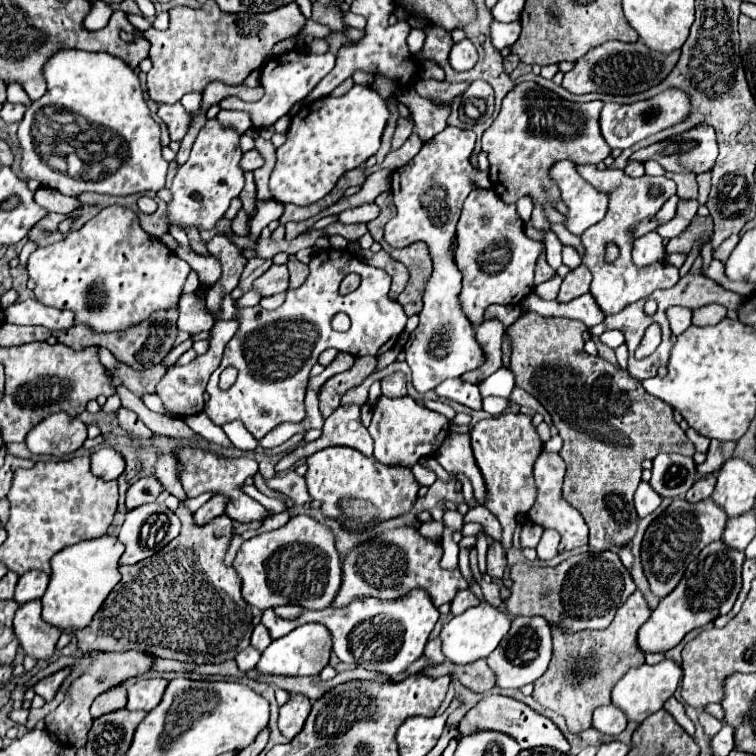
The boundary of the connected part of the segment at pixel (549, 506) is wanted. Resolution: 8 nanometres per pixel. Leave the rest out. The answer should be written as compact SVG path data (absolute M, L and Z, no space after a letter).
M542 451L534 463L534 477L536 477L536 487L538 487L538 499L536 499L534 507L530 509L530 521L538 523L546 529L556 529L560 533L563 546L558 547L559 553L586 545L588 543L588 527L586 527L582 515L562 499L562 481L564 481L562 457L558 453Z

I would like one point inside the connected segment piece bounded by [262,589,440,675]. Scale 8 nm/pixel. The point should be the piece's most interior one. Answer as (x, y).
(386, 636)

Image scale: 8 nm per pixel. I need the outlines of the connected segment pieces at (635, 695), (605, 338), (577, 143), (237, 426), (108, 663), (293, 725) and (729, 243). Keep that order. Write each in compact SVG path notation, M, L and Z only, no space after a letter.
M664 659L658 665L640 665L640 667L634 667L634 669L626 671L626 675L614 685L612 703L616 707L620 707L630 721L642 723L646 717L650 717L652 713L656 713L656 711L662 709L662 705L678 689L680 679L682 679L682 669L672 659Z
M606 331L606 333L600 335L600 341L602 341L604 345L616 349L616 347L620 347L620 345L624 343L624 335L622 335L620 331Z
M532 81L518 83L504 97L498 117L482 137L482 151L490 161L492 189L502 201L516 203L520 197L532 195L534 203L544 205L550 223L564 223L564 215L552 207L554 201L560 201L560 189L550 179L550 169L562 159L596 165L610 155L598 125L602 105L602 101L570 103Z
M230 421L222 425L222 431L228 435L228 439L232 441L234 447L242 449L242 451L252 451L256 449L256 439L246 431L246 427L240 421Z
M142 651L98 653L98 655L92 659L90 667L68 687L64 701L62 701L52 713L46 715L46 719L44 719L46 731L56 733L56 737L58 737L58 741L60 741L62 745L84 747L84 745L86 745L88 731L90 731L90 723L92 723L90 705L92 705L92 701L96 699L96 695L106 693L106 691L110 691L112 687L126 683L128 679L134 679L134 677L140 677L140 675L148 673L148 671L152 669L152 665L154 665L154 657L152 657L152 655L146 655L146 653L142 653Z
M290 695L288 703L280 707L280 717L278 717L278 729L286 739L294 739L300 731L302 725L312 709L310 699L306 695Z
M730 235L730 239L722 241L722 243L712 251L712 257L714 257L714 259L718 259L718 261L726 261L732 253L732 249L736 247L738 239L740 239L738 235Z

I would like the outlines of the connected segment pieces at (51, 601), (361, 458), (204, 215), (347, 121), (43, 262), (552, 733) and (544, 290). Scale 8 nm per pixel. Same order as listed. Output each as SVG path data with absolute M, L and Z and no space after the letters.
M104 535L90 541L80 541L76 545L70 545L56 553L52 557L52 575L50 585L42 597L42 619L46 623L68 631L68 629L82 629L86 627L108 593L118 585L120 573L118 573L118 561L124 553L124 545L118 537Z
M326 447L308 457L306 483L312 499L322 501L322 511L334 515L344 527L358 529L358 523L368 527L384 519L408 513L418 497L418 481L410 467L390 467L366 457L350 447Z
M208 119L202 131L196 137L196 143L190 151L190 159L178 169L172 181L172 203L168 203L168 219L170 223L180 223L182 227L194 225L210 229L226 209L230 201L240 195L244 187L244 171L240 169L242 149L240 149L240 133L234 127L222 127L216 119Z
M354 85L346 95L342 97L322 97L312 103L306 103L290 123L290 129L286 133L286 143L278 147L278 159L270 173L270 193L280 203L292 203L292 205L310 205L320 201L324 195L328 195L336 181L350 169L360 167L368 157L372 157L382 143L382 133L386 129L386 123L390 119L390 111L386 101L368 85Z
M120 205L102 209L62 241L38 247L28 265L30 279L36 281L36 299L50 307L74 311L76 323L86 323L94 331L120 331L158 309L178 305L190 273L186 261L178 259L160 239L142 231L136 213Z
M486 695L480 703L476 703L464 715L464 719L460 721L458 731L462 735L470 735L474 731L498 731L498 733L506 733L512 739L516 739L522 749L552 747L556 751L570 753L570 745L568 745L566 737L562 735L562 731L554 725L554 721L550 721L548 717L536 713L534 709L530 709L528 705L524 705L522 701L516 701L512 697L502 697L502 695Z
M556 275L554 279L550 279L550 281L542 283L542 285L538 285L538 287L534 289L534 293L536 293L540 299L556 299L558 289L560 289L560 283L562 283L562 279Z

